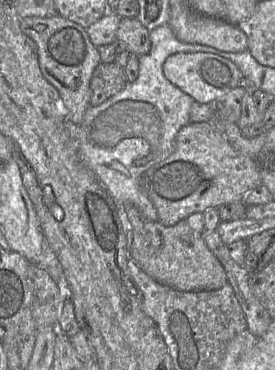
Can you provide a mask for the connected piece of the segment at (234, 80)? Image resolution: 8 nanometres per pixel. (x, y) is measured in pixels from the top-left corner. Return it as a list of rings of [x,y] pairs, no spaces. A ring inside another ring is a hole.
[[[175,53],[167,57],[162,69],[168,81],[199,103],[214,103],[233,88],[244,85],[239,68],[230,60],[212,53]]]

